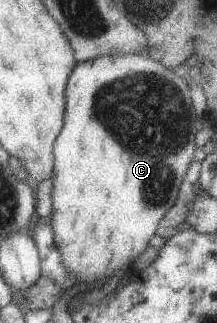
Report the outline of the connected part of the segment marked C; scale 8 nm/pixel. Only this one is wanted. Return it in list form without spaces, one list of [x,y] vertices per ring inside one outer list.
[[[110,55],[110,56],[101,56],[93,58],[92,60],[85,60],[82,62],[77,62],[73,69],[70,71],[70,74],[67,78],[67,84],[64,89],[64,98],[65,98],[65,111],[64,111],[64,118],[63,118],[63,125],[60,129],[60,132],[58,133],[58,136],[54,139],[53,142],[53,169],[51,172],[51,209],[50,209],[50,226],[53,232],[53,241],[56,245],[56,250],[59,252],[62,264],[64,265],[64,268],[75,278],[76,285],[75,289],[78,286],[80,282],[82,284],[94,284],[94,282],[100,283],[100,282],[106,282],[116,270],[126,270],[128,264],[130,264],[133,260],[136,260],[136,257],[139,254],[142,254],[142,251],[146,246],[148,246],[148,240],[150,240],[151,236],[154,236],[158,222],[161,221],[161,218],[166,214],[166,211],[175,203],[175,200],[177,199],[178,194],[178,186],[180,186],[180,183],[183,181],[182,178],[184,178],[184,174],[186,172],[186,169],[188,168],[188,164],[192,162],[193,155],[192,152],[194,152],[195,149],[195,134],[196,131],[199,128],[199,122],[196,118],[197,116],[194,114],[194,109],[190,105],[190,93],[188,91],[188,86],[186,85],[186,82],[184,81],[183,77],[177,76],[174,74],[174,72],[166,68],[165,66],[162,66],[158,61],[152,60],[150,56],[144,56],[144,55]]]

